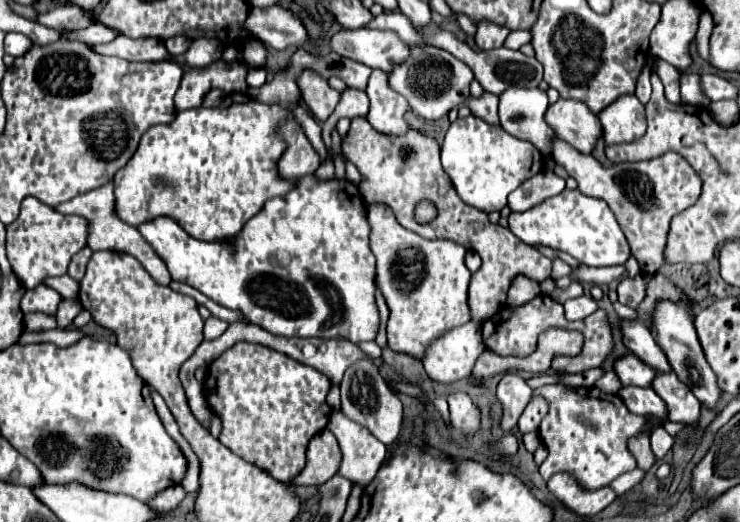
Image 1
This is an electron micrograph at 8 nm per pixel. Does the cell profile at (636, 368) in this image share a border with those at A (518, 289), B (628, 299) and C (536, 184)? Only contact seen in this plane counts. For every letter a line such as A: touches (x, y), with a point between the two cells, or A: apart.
A: apart
B: apart
C: apart

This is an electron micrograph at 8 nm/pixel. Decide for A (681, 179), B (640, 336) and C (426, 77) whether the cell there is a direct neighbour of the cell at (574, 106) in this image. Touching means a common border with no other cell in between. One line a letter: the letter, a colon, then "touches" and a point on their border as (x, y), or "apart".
A: touches (572, 146)
B: apart
C: apart

